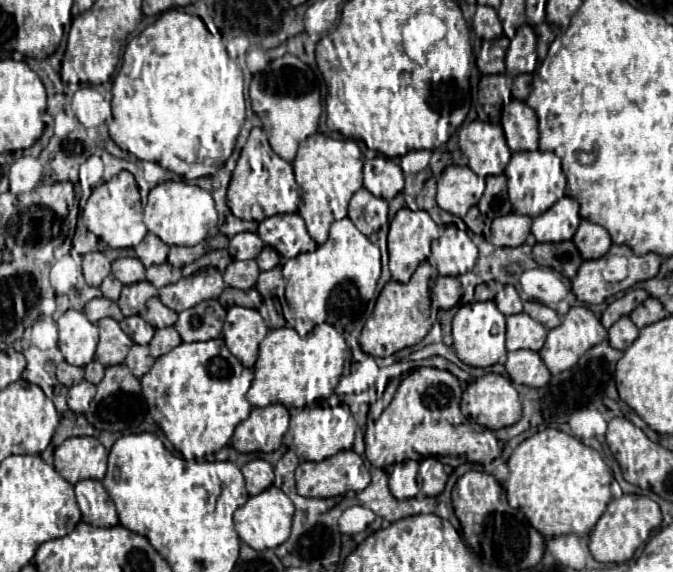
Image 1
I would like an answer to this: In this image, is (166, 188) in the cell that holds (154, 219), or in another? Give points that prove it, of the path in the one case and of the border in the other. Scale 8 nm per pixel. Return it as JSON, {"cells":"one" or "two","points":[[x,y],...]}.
{"cells":"one","points":[[163,202]]}

